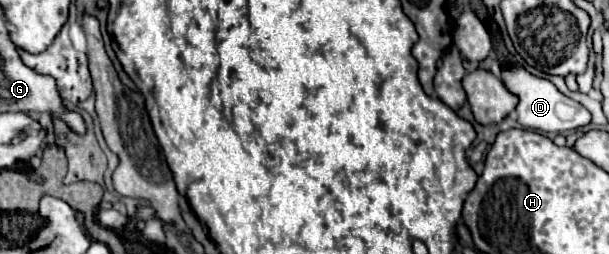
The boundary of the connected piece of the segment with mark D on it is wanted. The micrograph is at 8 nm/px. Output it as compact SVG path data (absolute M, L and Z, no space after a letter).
M523 68L503 70L501 80L507 86L507 90L519 98L519 104L517 104L515 112L517 112L517 122L525 128L539 130L539 132L565 134L565 132L583 128L591 122L589 110L585 110L579 102L575 102L575 100L567 98L565 94L561 94L549 80L541 80L533 74L529 74L527 70L523 70Z

